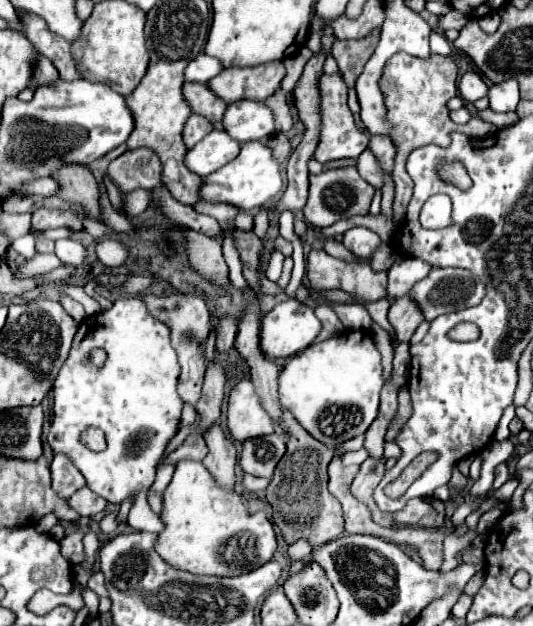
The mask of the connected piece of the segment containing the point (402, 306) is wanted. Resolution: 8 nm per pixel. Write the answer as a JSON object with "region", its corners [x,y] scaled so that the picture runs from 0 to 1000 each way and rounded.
{"region":[[[764,468],[756,474],[745,474],[730,494],[730,513],[745,529],[745,545],[767,545],[779,526],[790,513],[797,513],[790,490],[779,484],[779,478]]]}

